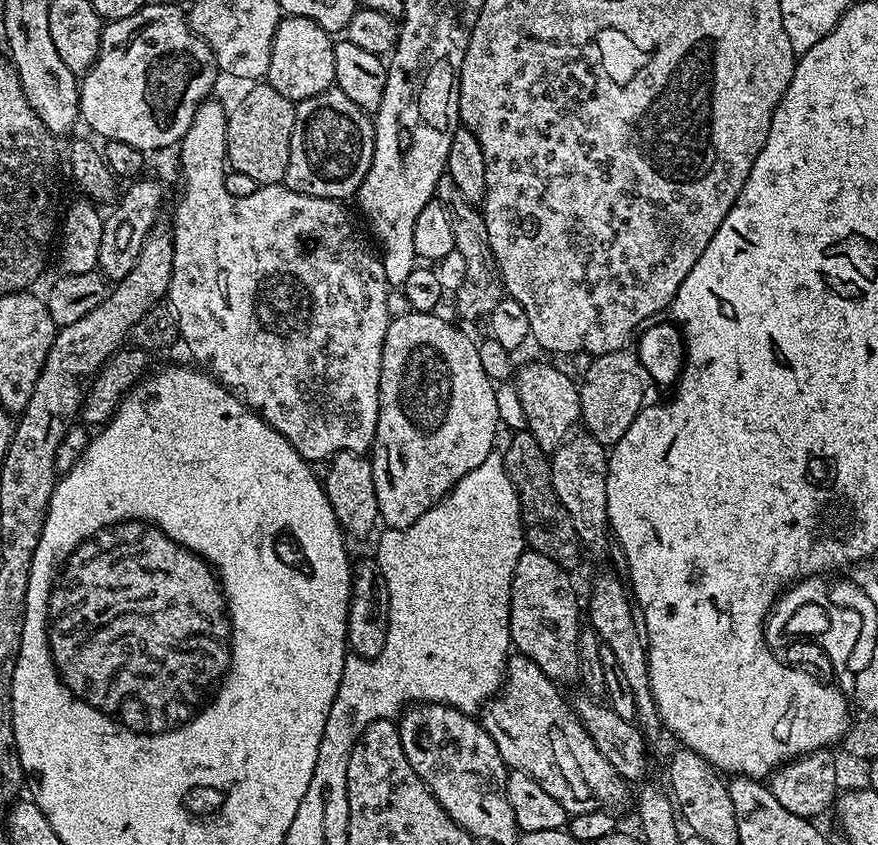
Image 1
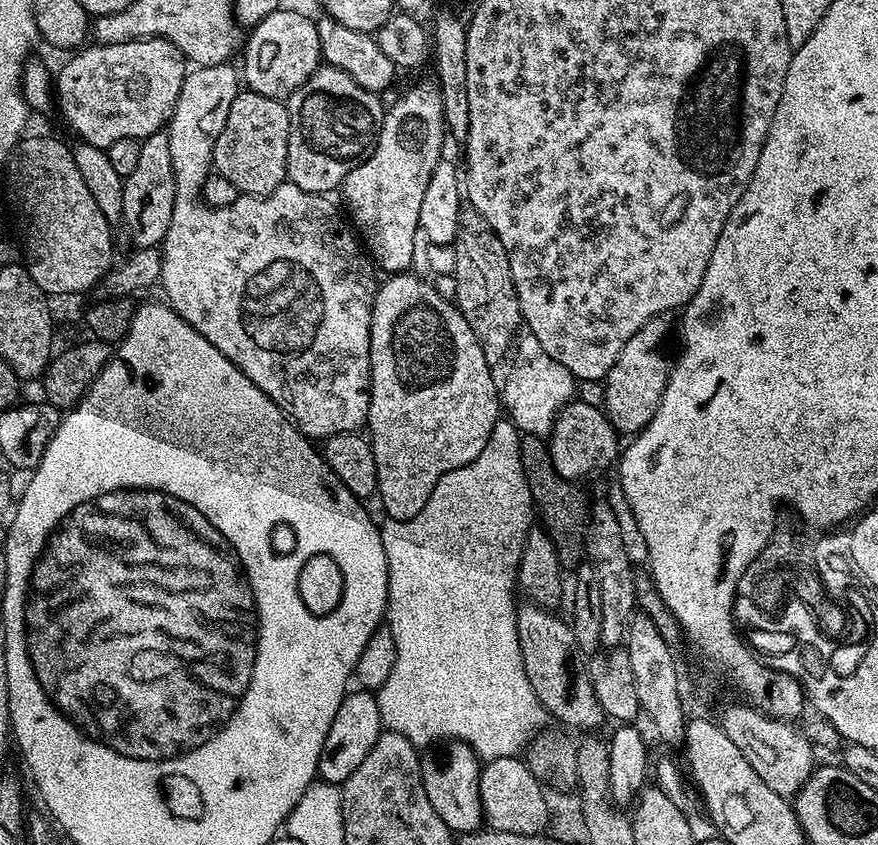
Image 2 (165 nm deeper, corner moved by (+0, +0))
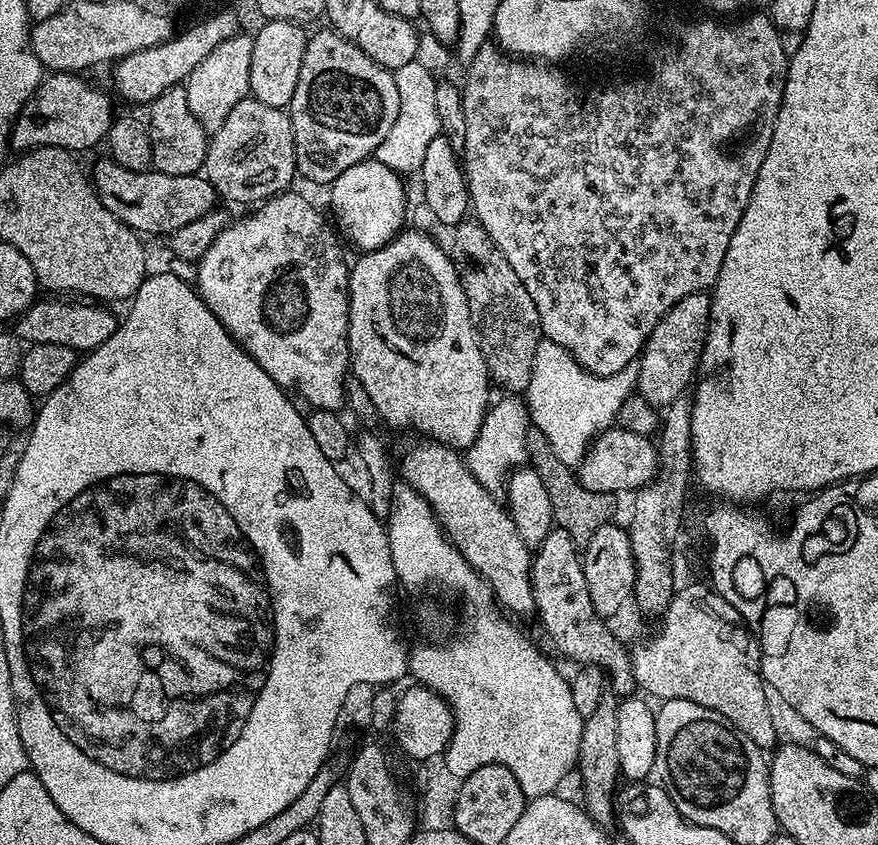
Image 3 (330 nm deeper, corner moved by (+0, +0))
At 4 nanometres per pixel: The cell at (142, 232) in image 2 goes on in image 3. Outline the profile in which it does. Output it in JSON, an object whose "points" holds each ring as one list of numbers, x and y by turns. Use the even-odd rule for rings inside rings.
{"points":[[177,86,166,90,157,100,147,105,146,112,146,123,152,143,152,168,171,176,197,175,204,167,210,136,190,110,187,87]]}

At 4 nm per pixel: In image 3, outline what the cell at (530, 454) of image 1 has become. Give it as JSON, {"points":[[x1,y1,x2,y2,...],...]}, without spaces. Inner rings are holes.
{"points":[[531,428,526,434,526,450,528,451,528,464,542,478,546,491,550,493,550,506,554,510,555,527,566,530,570,538,574,538,577,549,582,550,594,538,597,530,602,530,604,524,613,523,616,512,617,497,611,492,595,492,586,490,582,486,579,475,560,461,558,454,554,454,554,446,546,439,542,430]]}

